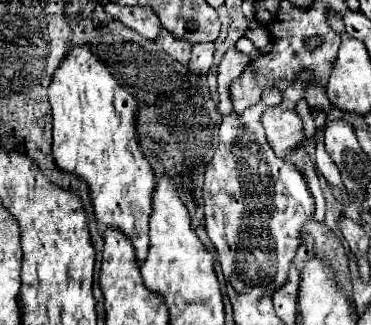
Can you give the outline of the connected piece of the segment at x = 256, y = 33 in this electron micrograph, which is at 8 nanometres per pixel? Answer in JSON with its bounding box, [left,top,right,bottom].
[247,27,271,47]

